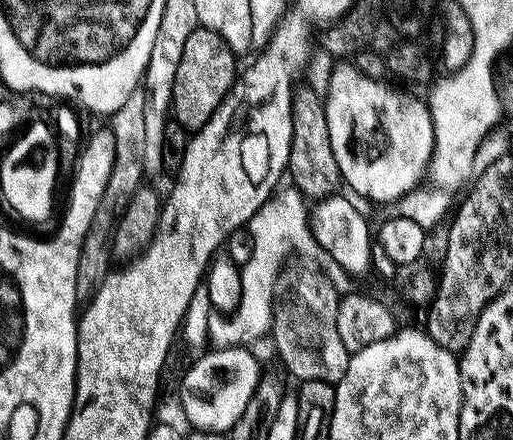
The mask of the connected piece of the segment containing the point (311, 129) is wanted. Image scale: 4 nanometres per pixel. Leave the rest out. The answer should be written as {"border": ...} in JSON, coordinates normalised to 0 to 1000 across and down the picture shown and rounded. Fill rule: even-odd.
{"border":[[[604,205],[573,216],[573,280],[569,282],[561,405],[587,436],[591,450],[612,464],[628,459],[630,452],[653,448],[661,439],[659,423],[669,420],[667,393],[655,373],[655,345],[647,345],[647,309],[639,309],[635,234]]]}

